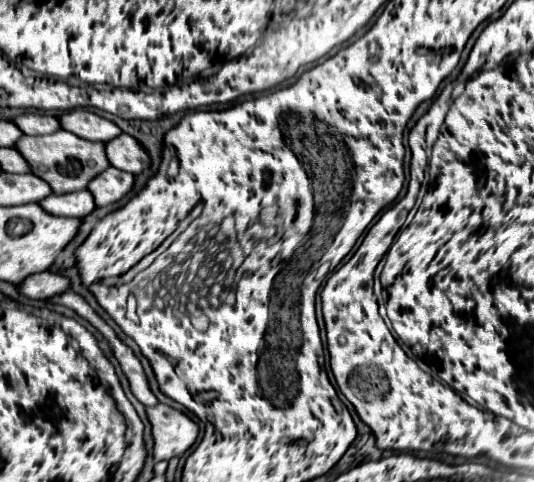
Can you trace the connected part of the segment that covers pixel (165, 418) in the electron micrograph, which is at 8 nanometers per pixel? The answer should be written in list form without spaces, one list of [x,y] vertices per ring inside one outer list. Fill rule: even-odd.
[[[166,404],[146,408],[146,416],[152,424],[154,460],[170,460],[184,454],[198,436],[198,426],[180,410]]]

